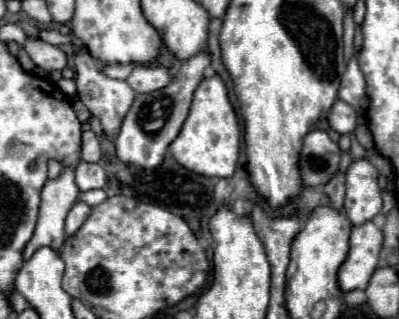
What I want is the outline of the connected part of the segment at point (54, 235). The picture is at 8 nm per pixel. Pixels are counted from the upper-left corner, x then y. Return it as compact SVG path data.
M63 169L61 177L55 181L47 181L41 191L41 209L37 229L23 251L23 259L31 259L31 255L39 247L51 247L59 251L65 245L65 219L73 203L77 201L79 187L75 183L75 173L71 169Z

